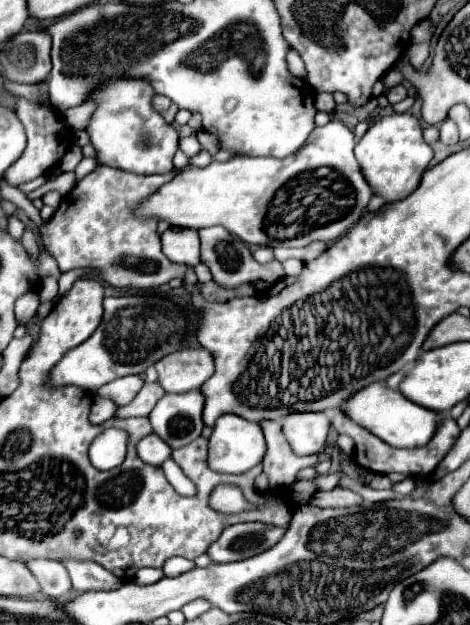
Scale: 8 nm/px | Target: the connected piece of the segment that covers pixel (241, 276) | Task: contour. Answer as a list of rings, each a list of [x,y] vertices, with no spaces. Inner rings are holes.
[[[205,227],[205,229],[199,231],[199,237],[201,237],[201,261],[209,267],[213,281],[219,283],[221,287],[237,287],[241,283],[261,281],[261,279],[267,281],[267,283],[275,283],[277,279],[281,279],[285,275],[279,261],[273,261],[273,263],[267,263],[267,265],[257,263],[253,259],[253,255],[249,253],[247,245],[243,241],[235,239],[223,227]]]

